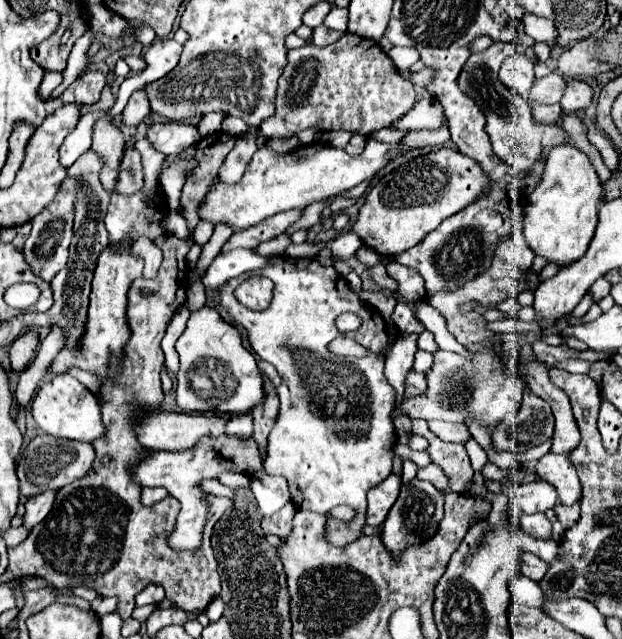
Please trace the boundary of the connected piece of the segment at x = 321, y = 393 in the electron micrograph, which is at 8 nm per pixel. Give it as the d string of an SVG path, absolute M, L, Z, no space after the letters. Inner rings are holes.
M280 255L280 257L272 257L268 267L256 269L254 275L264 275L274 283L272 301L264 311L252 311L240 305L238 299L234 297L234 289L248 275L250 273L230 279L224 287L220 287L218 293L220 293L220 305L232 315L234 323L246 329L254 353L262 361L272 363L278 375L282 377L282 385L278 387L280 413L268 437L268 457L264 461L264 471L268 475L282 475L288 481L290 501L296 505L296 509L328 515L328 511L336 505L354 507L356 519L352 521L352 525L342 525L334 517L326 517L326 539L336 547L344 547L356 541L358 537L362 537L362 529L366 527L366 493L392 473L394 443L396 443L392 411L396 409L396 391L384 375L382 353L388 349L386 323L380 317L380 313L376 313L376 309L360 301L360 297L350 289L348 281L334 267L324 267L316 259L292 259ZM342 313L354 313L360 317L362 325L358 333L350 333L350 337L356 339L362 347L366 347L370 355L362 359L332 355L332 351L328 349L330 341L346 335L336 329L336 317Z

